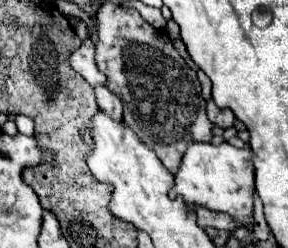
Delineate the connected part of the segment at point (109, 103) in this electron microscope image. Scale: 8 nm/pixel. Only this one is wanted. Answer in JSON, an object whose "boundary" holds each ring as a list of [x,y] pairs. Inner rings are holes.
{"boundary":[[[95,86],[95,96],[97,96],[99,108],[103,108],[105,112],[111,112],[111,116],[115,116],[115,120],[121,120],[123,104],[115,92],[111,92],[107,86]]]}

